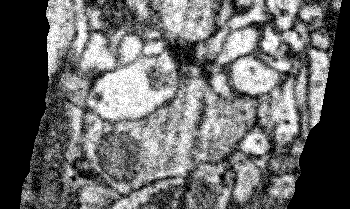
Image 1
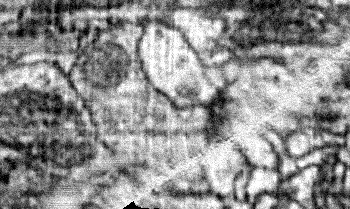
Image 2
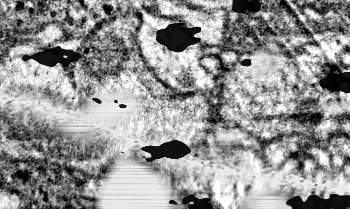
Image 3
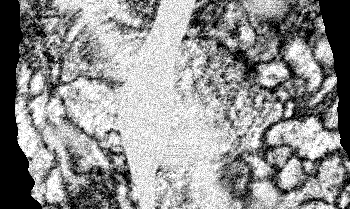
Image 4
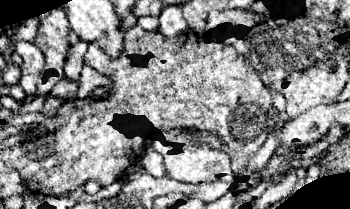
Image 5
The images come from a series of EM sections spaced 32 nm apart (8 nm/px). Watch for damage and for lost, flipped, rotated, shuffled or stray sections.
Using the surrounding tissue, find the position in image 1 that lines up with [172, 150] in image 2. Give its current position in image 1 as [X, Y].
[212, 107]

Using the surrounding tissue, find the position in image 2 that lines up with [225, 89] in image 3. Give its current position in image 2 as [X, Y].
[227, 99]

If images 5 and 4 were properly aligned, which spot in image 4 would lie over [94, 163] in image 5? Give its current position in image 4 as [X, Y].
[169, 196]

